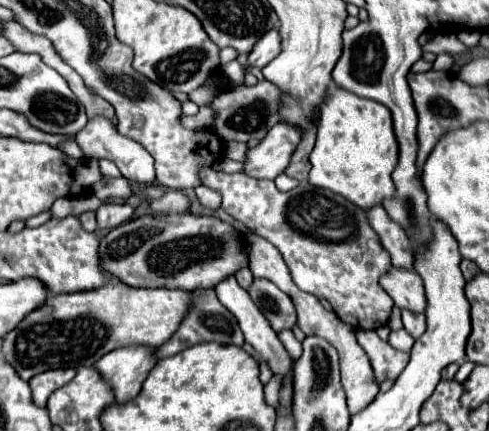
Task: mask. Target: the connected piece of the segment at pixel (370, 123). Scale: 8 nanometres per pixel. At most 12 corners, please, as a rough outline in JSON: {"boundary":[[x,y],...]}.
{"boundary":[[324,95],[310,183],[368,209],[396,193],[378,101]]}

